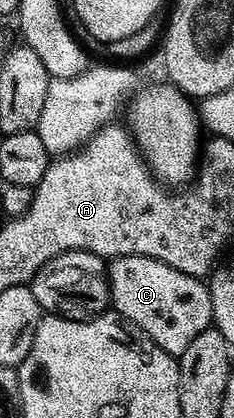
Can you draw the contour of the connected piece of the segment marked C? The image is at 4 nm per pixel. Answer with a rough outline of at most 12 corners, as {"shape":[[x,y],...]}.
{"shape":[[148,256],[109,263],[113,309],[164,352],[214,321],[212,296]]}

